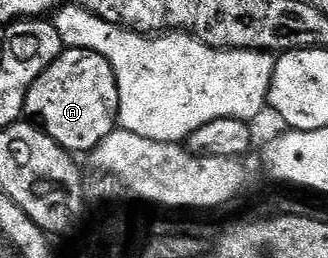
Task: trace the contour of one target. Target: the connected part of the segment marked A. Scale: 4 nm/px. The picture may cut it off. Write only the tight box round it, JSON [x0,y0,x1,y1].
[25,48,117,154]

